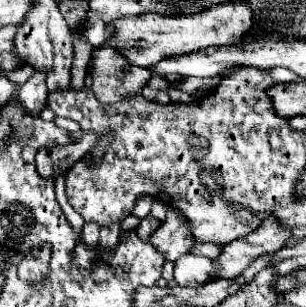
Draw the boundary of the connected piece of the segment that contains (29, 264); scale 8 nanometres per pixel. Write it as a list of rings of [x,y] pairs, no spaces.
[[[33,246],[19,262],[17,270],[19,270],[19,278],[33,284],[33,282],[39,282],[41,278],[45,278],[45,274],[49,272],[49,258],[51,258],[51,246],[49,250],[45,248],[43,252]]]

